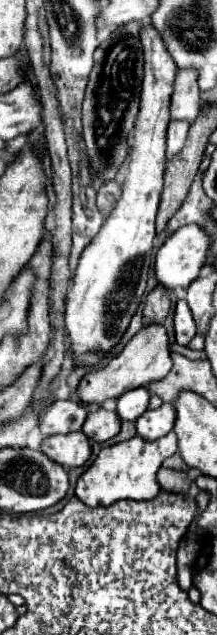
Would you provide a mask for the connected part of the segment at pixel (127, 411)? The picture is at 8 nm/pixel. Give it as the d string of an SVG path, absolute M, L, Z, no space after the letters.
M147 387L131 389L117 399L117 415L121 421L135 421L141 413L147 411L149 393Z

